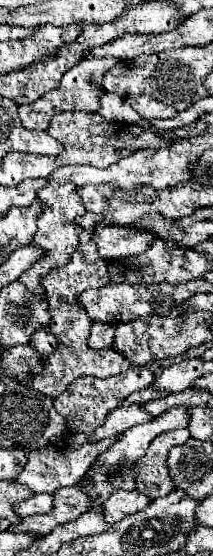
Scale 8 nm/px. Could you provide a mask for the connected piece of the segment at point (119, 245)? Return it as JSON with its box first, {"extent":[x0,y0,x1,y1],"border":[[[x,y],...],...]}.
{"extent":[96,222,156,260],"border":[[[102,222],[96,226],[96,238],[100,256],[104,260],[116,260],[116,258],[132,258],[142,252],[146,252],[152,242],[156,240],[156,234],[152,230],[146,230],[142,226],[132,224],[114,224],[114,222]]]}

